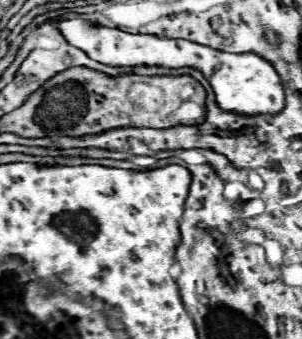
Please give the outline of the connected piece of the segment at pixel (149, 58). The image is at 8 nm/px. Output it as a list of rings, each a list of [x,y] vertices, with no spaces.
[[[62,19],[56,29],[64,39],[82,49],[90,59],[114,67],[136,67],[136,65],[162,65],[162,67],[196,67],[210,81],[216,101],[224,111],[242,115],[272,115],[284,109],[284,87],[274,65],[256,53],[226,53],[188,39],[162,39],[156,35],[132,35],[112,27],[94,27],[86,19]]]

